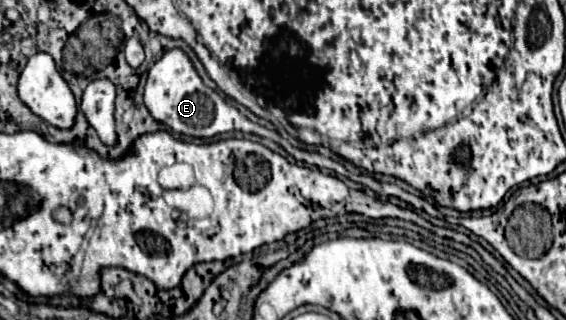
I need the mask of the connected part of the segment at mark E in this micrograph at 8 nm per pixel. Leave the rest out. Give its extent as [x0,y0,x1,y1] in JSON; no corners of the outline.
[145,48,443,218]

